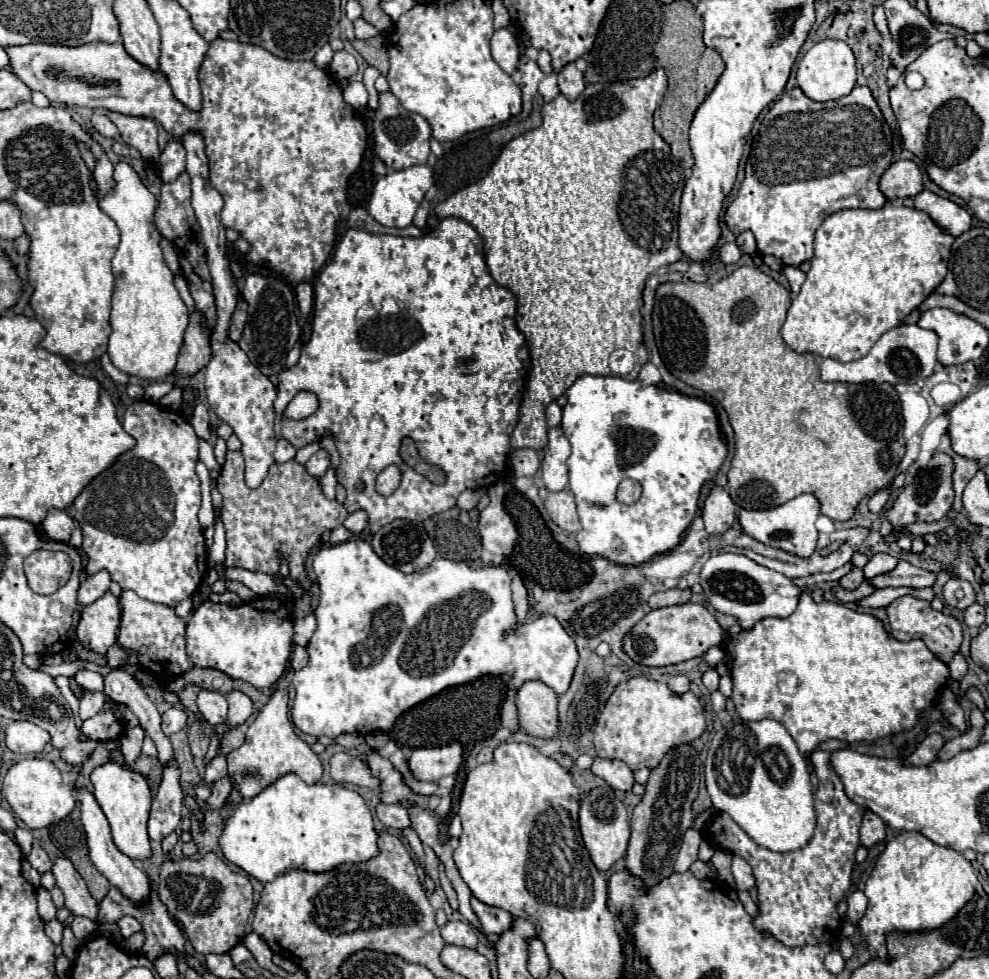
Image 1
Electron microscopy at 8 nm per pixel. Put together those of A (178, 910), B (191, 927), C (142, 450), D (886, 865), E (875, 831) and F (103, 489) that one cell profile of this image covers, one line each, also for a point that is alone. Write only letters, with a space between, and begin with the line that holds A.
A B
C F
D
E

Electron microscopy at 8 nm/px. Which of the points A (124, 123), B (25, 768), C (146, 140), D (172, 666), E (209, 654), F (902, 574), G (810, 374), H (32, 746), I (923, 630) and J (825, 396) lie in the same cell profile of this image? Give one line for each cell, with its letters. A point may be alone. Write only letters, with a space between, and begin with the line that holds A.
A C
B
D
E
F
G J
H
I

